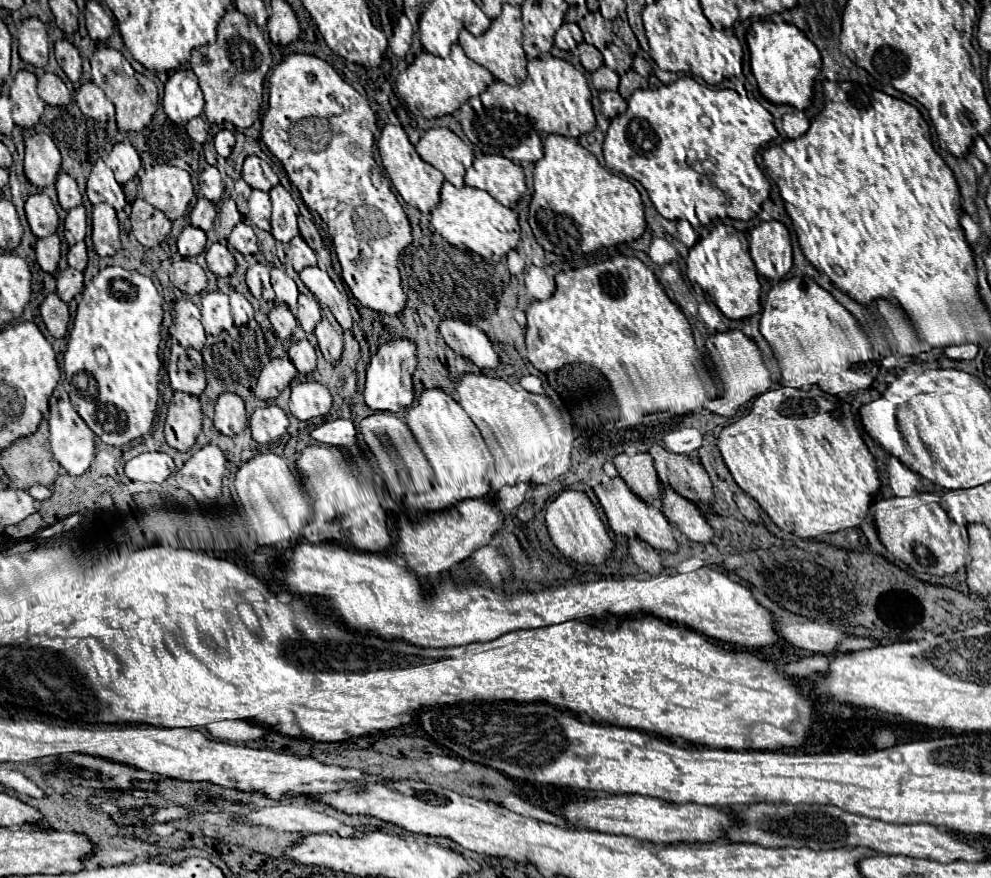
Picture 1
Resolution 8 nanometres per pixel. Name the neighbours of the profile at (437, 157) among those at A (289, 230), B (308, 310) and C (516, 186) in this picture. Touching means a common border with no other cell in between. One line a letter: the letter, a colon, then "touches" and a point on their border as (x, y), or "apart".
A: apart
B: apart
C: touches (466, 170)

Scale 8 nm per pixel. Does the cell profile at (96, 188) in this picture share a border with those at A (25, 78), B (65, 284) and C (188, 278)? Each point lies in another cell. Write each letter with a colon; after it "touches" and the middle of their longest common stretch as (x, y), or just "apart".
A: apart
B: apart
C: apart

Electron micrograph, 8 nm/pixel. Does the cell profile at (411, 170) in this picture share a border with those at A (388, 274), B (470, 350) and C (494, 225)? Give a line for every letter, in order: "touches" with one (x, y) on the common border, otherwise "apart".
A: touches (384, 172)
B: apart
C: touches (439, 197)

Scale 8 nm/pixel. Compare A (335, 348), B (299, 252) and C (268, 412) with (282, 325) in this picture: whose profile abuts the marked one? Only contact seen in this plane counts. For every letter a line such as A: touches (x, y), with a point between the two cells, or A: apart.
A: apart
B: apart
C: apart

